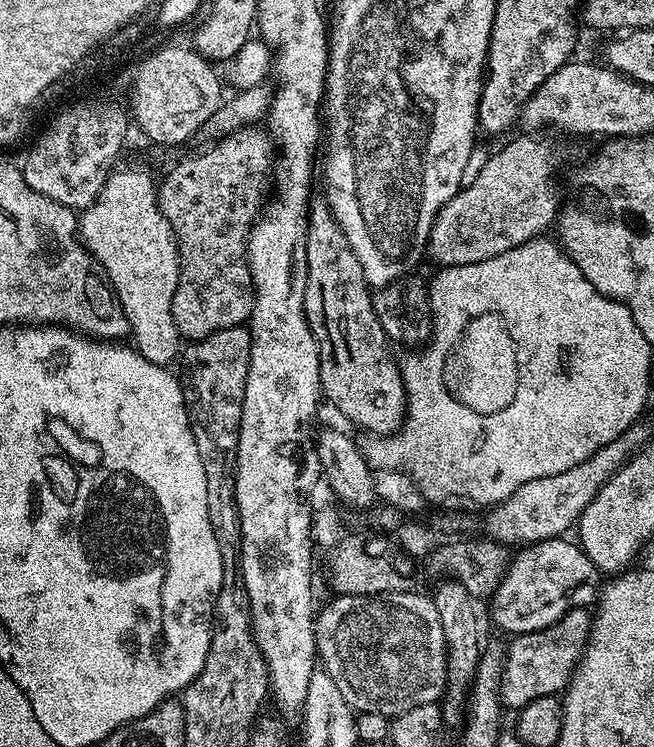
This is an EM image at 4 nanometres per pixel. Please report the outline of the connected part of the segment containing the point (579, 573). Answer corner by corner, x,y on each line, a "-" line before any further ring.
568,538
543,540
537,544
529,544
521,547
520,552
511,557
508,569
502,578
502,582
490,597
492,603
492,620
504,632
512,632
513,637
525,636
531,632
541,632
554,622
558,622
570,610
575,608
591,609
597,603
602,591
601,569
590,562
590,558
580,547
579,543
568,541

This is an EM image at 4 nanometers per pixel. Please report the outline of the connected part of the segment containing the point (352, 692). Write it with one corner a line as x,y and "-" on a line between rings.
413,590
383,592
380,596
337,595
332,599
336,600
316,616
318,660
352,709
395,718
414,710
414,706
435,704
445,695
449,686
448,640
431,595
423,596
420,590

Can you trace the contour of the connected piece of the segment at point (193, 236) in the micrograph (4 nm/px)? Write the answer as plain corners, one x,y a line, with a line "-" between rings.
249,126
240,128
236,132
232,132
229,136
217,139
211,146
213,146
213,148
206,149
201,156
188,156
185,160
178,161
177,164
165,174
164,181
161,179
158,184
160,209
174,230
176,245
180,251
180,277
178,278
178,286
174,290
172,313
174,314
174,322
178,326
181,337
188,342
205,340
212,332
217,332
223,328
235,328
243,325
245,321
253,315
256,307
256,288
252,284
252,275
250,274
250,266
248,265
248,235
251,234
252,225
256,223
258,217
261,215
262,209
265,207
266,199
264,200
264,195
266,195
267,192
269,195
270,181
274,176
274,141
263,127

